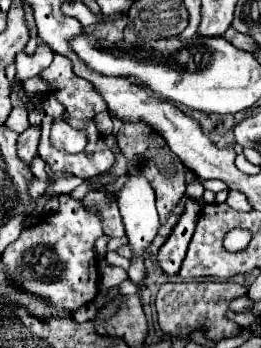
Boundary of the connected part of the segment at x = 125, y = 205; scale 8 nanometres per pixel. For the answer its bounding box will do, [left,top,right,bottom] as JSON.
[118,177,160,285]

